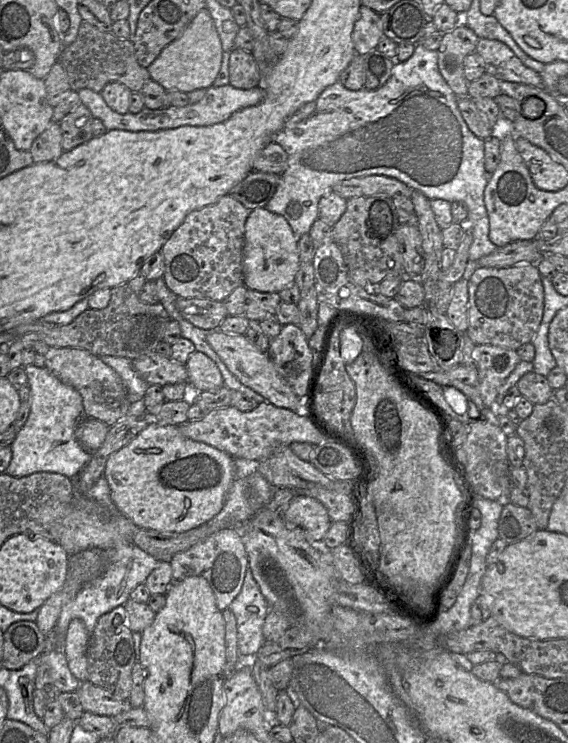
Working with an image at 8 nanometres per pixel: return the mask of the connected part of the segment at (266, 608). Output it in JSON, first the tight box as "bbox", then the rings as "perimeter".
{"bbox":[228,568,270,657],"perimeter":[[[249,568],[241,592],[228,609],[232,611],[237,621],[239,654],[256,657],[266,642],[262,627],[270,611],[270,606]]]}

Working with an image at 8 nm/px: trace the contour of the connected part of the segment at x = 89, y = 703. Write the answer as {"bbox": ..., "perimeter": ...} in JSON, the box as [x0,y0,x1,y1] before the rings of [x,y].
{"bbox":[76,681,132,717],"perimeter":[[[90,681],[82,682],[76,692],[85,712],[115,717],[132,708],[129,699],[114,696]]]}

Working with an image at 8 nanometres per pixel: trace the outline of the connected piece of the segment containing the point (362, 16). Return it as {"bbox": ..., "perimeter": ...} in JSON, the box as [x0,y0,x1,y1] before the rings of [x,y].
{"bbox":[352,5,383,55],"perimeter":[[[361,5],[352,33],[356,54],[365,55],[375,50],[383,36],[380,14]]]}

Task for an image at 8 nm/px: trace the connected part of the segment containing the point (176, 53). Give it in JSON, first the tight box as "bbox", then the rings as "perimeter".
{"bbox":[147,9,223,93],"perimeter":[[[203,9],[193,18],[182,35],[167,45],[147,68],[153,81],[169,91],[190,93],[209,88],[222,64],[223,49],[213,18]]]}

